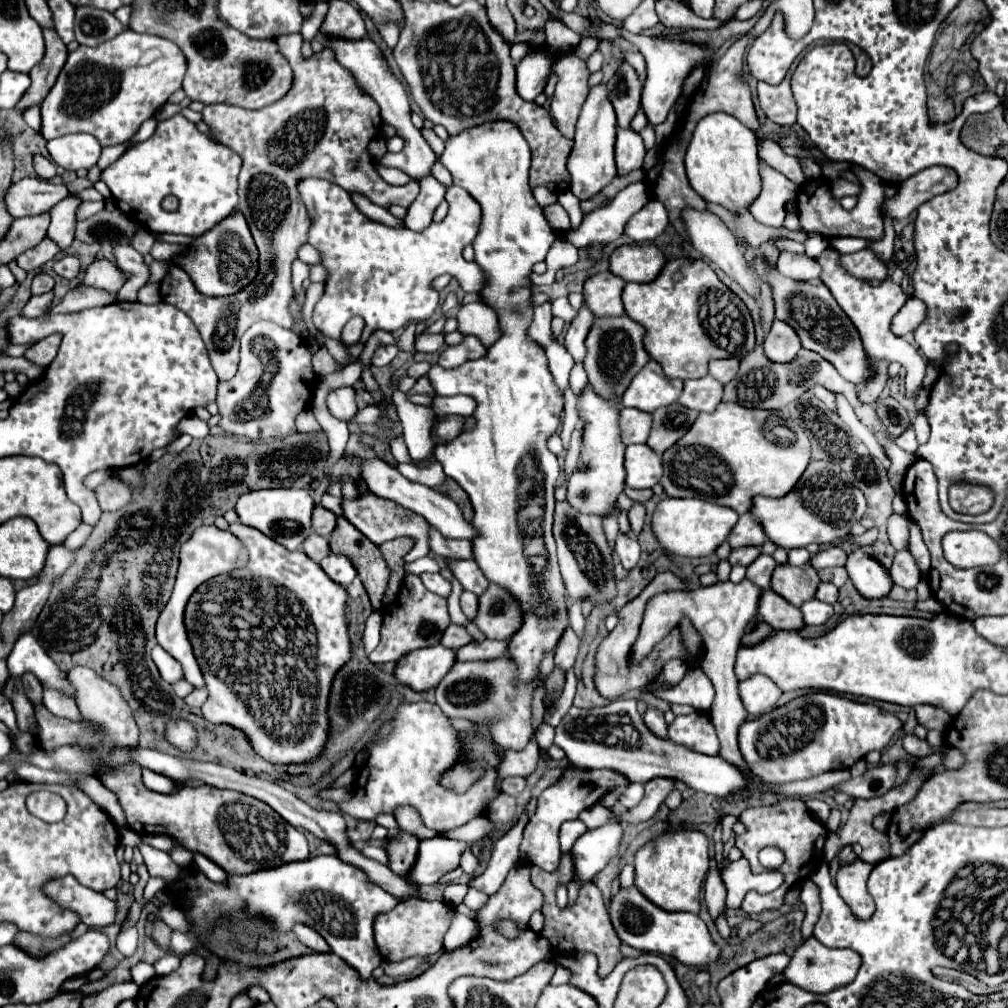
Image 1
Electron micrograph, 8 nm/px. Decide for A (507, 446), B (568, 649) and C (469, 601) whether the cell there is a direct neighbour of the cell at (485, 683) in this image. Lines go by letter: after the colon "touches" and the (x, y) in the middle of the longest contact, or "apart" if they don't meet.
A: touches (519, 669)
B: touches (561, 667)
C: apart

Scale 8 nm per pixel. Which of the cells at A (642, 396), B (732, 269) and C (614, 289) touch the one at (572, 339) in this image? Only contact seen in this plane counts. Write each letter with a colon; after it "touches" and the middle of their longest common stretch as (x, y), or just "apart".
A: apart
B: apart
C: touches (589, 308)

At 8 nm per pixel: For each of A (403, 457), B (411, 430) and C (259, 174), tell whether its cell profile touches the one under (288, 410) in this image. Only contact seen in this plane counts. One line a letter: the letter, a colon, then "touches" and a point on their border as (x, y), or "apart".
A: apart
B: apart
C: touches (240, 338)

